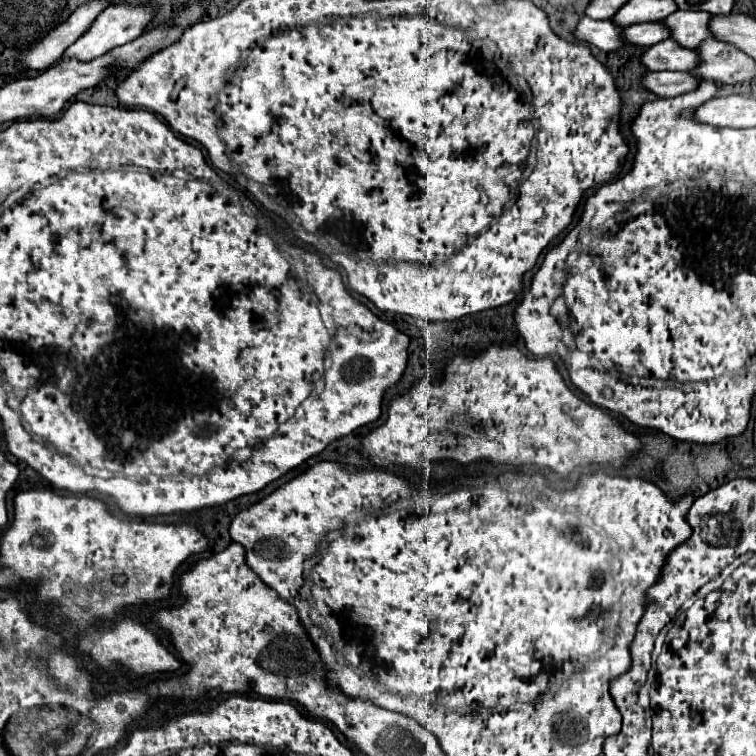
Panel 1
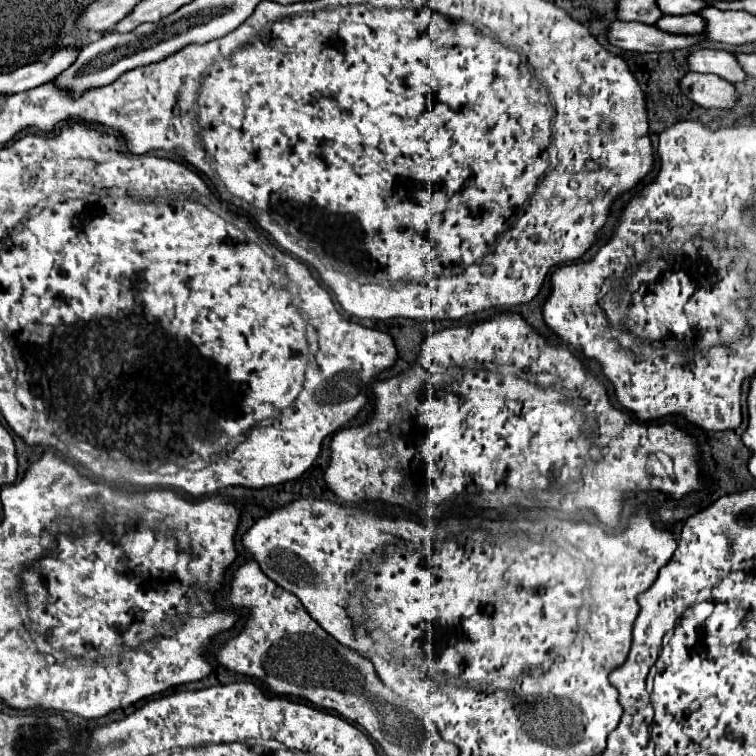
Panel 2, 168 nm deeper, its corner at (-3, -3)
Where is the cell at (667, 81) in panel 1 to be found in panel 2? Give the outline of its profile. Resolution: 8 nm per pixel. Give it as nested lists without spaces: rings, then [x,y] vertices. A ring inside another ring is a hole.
[[[688,72],[682,78],[682,92],[690,96],[696,104],[704,108],[720,108],[720,110],[732,110],[738,100],[738,92],[734,84],[718,78],[716,74],[696,74]]]

